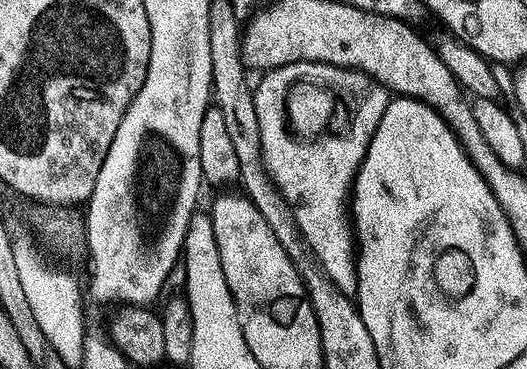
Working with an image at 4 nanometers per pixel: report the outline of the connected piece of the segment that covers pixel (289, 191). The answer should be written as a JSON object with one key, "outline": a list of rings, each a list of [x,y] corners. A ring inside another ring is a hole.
{"outline":[[[292,63],[275,67],[271,71],[264,72],[269,78],[269,87],[286,87],[291,81],[291,77],[297,77],[301,83],[317,87],[319,91],[335,91],[335,111],[329,111],[325,123],[315,129],[315,131],[299,131],[297,127],[285,127],[281,131],[281,123],[265,123],[265,136],[261,139],[261,156],[265,162],[265,167],[269,171],[269,176],[273,179],[273,184],[281,190],[281,196],[289,202],[289,208],[293,211],[293,219],[297,222],[297,228],[306,241],[311,240],[313,258],[321,264],[321,270],[328,275],[340,291],[353,293],[357,290],[357,265],[355,262],[355,235],[351,230],[351,219],[347,214],[347,204],[351,199],[351,188],[353,179],[357,175],[359,165],[363,161],[365,151],[369,143],[373,140],[375,129],[387,109],[391,92],[388,87],[377,82],[372,75],[366,75],[363,71],[354,71],[352,67],[336,67],[330,63]],[[332,77],[339,80],[339,85],[335,87],[325,87],[325,82]],[[333,115],[337,115],[337,127],[343,119],[361,119],[361,127],[367,127],[370,133],[351,133],[349,141],[341,141],[339,145],[325,145],[323,147],[323,135],[327,133],[327,139],[331,133],[337,131],[333,127]]]}

